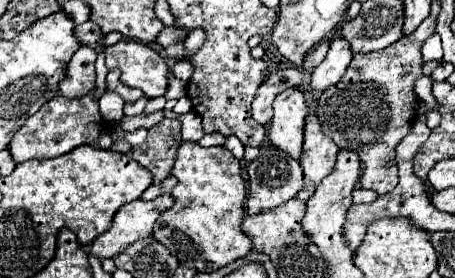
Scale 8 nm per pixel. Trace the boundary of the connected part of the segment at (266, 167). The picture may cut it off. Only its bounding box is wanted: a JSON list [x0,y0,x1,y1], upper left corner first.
[246,139,302,215]

